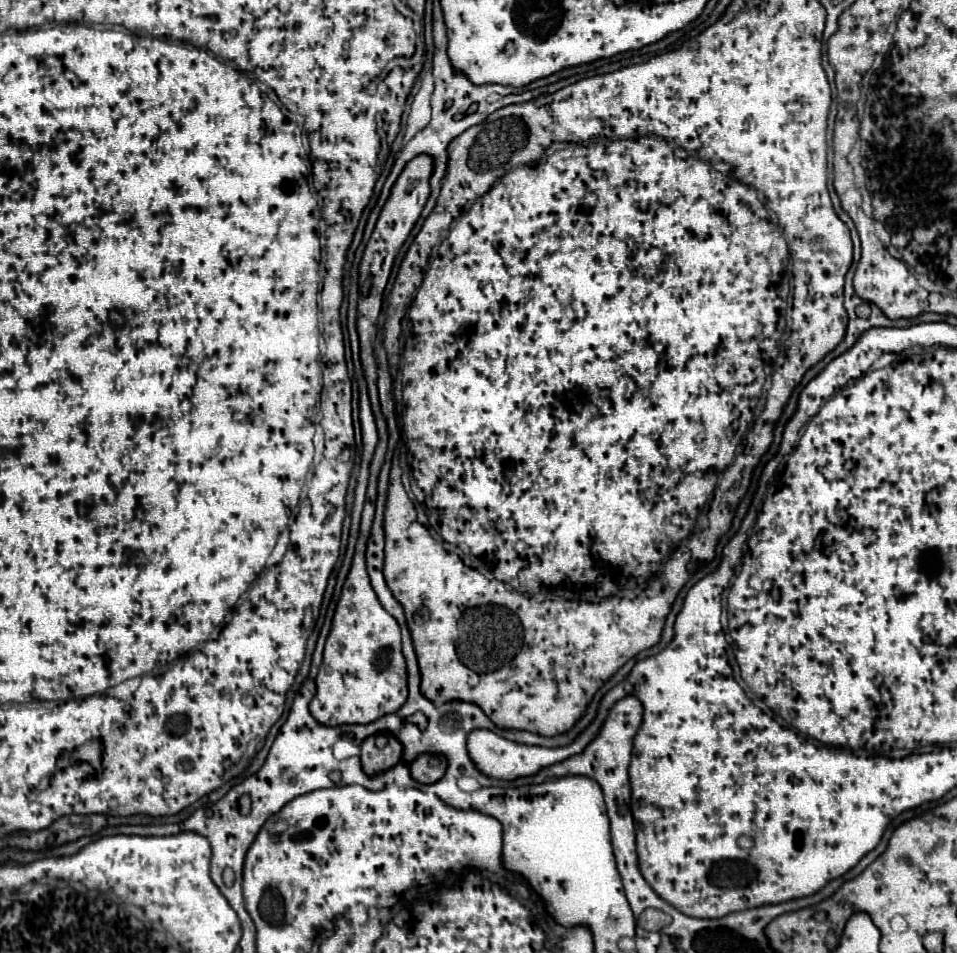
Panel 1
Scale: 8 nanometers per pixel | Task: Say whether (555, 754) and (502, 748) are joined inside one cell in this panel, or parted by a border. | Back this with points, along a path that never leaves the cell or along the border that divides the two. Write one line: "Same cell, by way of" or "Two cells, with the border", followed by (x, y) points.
Same cell, by way of (526, 752), (511, 749)

